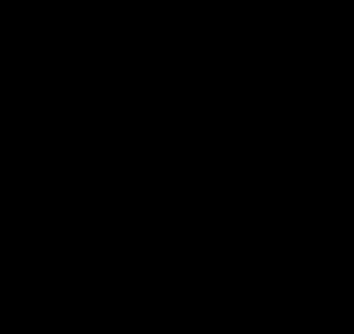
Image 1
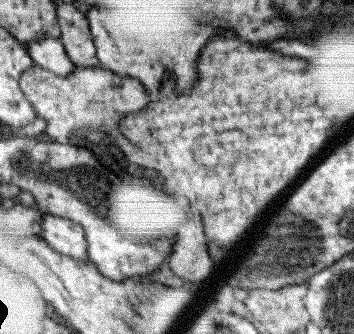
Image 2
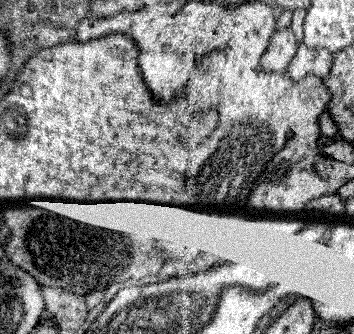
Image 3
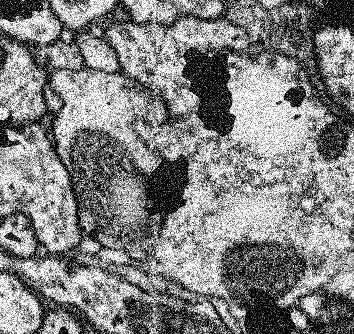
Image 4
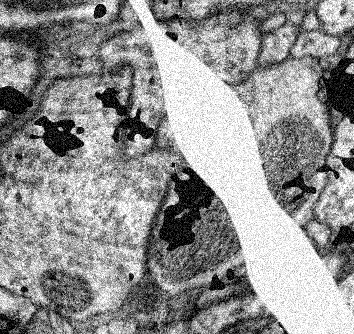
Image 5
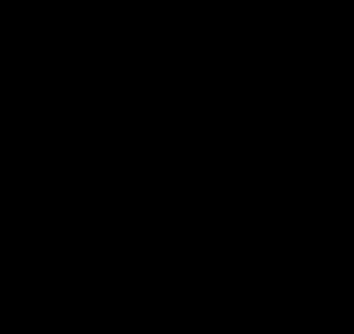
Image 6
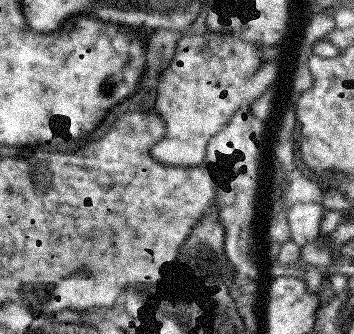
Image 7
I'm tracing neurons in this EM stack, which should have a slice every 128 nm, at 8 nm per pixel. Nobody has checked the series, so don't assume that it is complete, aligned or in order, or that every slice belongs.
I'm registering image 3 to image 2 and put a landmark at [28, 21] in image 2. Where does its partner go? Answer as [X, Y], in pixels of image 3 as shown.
[331, 25]

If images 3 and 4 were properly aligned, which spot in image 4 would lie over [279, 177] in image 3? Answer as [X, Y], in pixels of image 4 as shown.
[67, 186]

